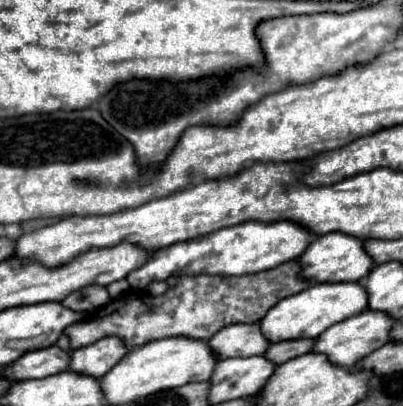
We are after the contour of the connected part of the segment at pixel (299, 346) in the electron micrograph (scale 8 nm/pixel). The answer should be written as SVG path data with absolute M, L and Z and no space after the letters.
M301 338L301 340L285 340L285 342L277 342L277 344L271 344L265 354L267 358L271 358L271 362L275 362L277 366L295 358L295 356L301 356L301 354L307 354L313 346L313 340L311 338Z

